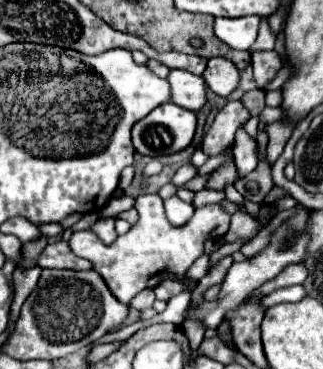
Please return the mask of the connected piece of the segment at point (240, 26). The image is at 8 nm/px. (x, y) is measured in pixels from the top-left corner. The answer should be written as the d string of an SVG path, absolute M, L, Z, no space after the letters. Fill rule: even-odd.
M217 17L213 23L213 33L231 49L247 51L257 37L259 17L241 17L241 19L221 19Z

